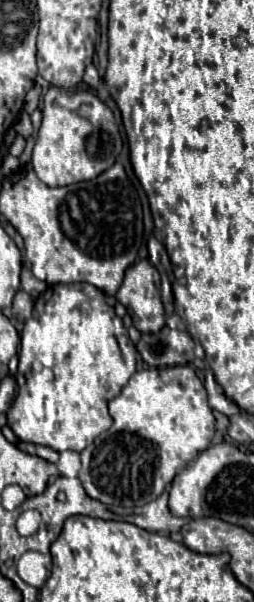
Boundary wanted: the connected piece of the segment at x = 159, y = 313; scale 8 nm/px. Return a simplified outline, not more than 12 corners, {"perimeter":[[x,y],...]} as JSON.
{"perimeter":[[149,261],[125,271],[115,299],[141,333],[165,327],[159,273]]}

